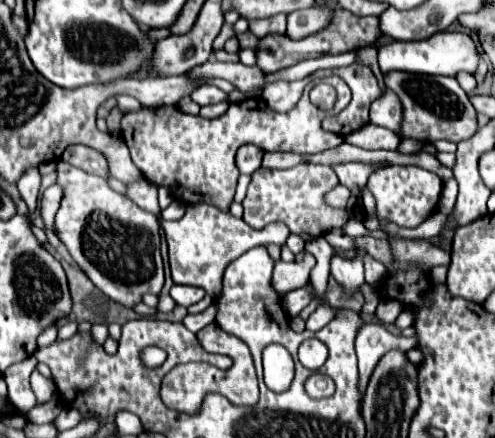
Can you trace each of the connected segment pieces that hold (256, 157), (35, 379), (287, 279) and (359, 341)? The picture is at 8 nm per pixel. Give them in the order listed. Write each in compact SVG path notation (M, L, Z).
M243 145L236 153L236 165L242 175L252 175L262 163L262 149L256 145Z
M36 369L30 375L30 383L32 383L32 391L36 393L38 403L46 403L56 395L56 385Z
M304 251L302 263L276 263L272 271L272 287L280 293L304 287L314 265L316 259L308 251Z
M364 323L356 337L356 353L358 353L358 391L360 397L364 397L366 385L370 381L370 375L378 361L384 357L384 353L398 349L398 351L408 351L416 347L416 337L400 337L392 335L386 331L384 325L380 323Z

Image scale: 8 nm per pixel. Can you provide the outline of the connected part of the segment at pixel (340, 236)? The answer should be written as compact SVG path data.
M330 231L326 233L326 241L334 247L340 247L344 251L350 251L352 249L352 239L348 235L344 235L342 231Z

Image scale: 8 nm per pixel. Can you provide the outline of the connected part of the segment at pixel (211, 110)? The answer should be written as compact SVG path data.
M226 101L208 105L208 107L202 107L200 109L200 115L206 117L206 119L214 119L223 115L229 108L229 103Z

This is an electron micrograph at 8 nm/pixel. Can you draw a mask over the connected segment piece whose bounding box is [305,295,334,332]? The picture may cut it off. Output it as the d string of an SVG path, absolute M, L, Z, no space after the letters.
M318 295L318 297L322 299L322 303L316 307L316 311L305 321L305 328L312 332L319 331L326 326L332 319L332 311L334 311L330 307L330 303L324 301L324 295Z

